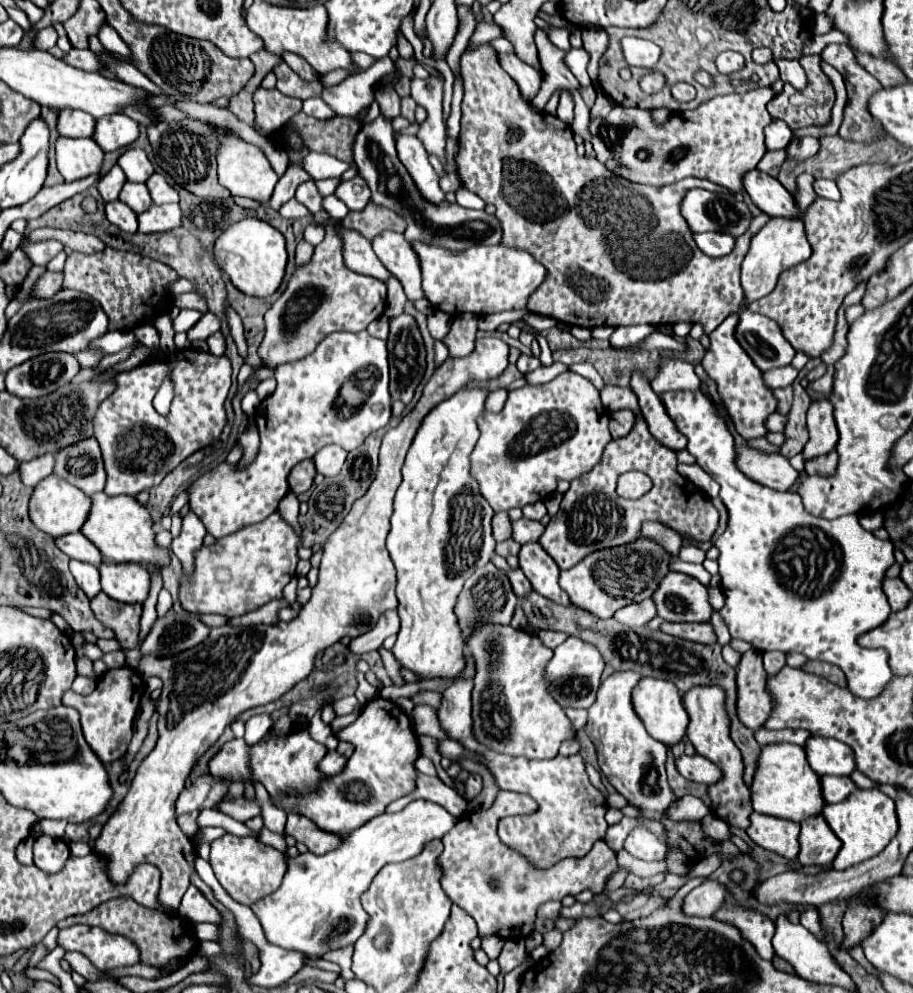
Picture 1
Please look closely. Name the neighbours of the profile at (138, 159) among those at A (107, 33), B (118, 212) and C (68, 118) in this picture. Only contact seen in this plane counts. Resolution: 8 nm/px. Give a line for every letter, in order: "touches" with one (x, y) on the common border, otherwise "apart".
A: apart
B: apart
C: apart

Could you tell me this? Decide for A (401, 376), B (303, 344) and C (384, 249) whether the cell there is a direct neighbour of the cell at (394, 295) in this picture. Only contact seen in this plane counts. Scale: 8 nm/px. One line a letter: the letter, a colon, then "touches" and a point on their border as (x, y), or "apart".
A: touches (396, 316)
B: touches (386, 297)
C: touches (401, 286)

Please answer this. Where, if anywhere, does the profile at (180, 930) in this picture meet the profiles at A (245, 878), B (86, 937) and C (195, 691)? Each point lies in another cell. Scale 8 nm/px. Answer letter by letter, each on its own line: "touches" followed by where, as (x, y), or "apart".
A: apart
B: touches (108, 932)
C: touches (170, 910)

